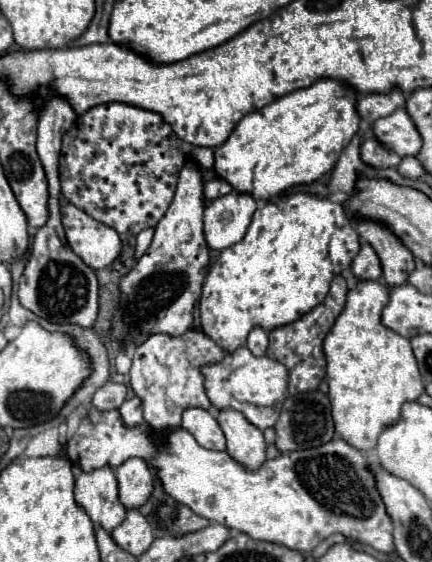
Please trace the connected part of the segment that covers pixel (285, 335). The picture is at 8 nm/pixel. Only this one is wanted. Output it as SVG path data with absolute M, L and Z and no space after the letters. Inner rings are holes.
M342 275L334 277L330 291L320 305L316 305L310 313L306 313L298 321L284 325L284 327L278 327L278 329L272 329L268 333L270 345L268 345L266 355L270 359L280 361L288 369L288 377L290 377L288 391L290 391L290 395L298 395L298 393L304 393L304 391L318 389L322 377L326 375L326 359L324 359L324 351L322 351L322 341L324 341L324 335L334 325L334 321L338 319L338 315L342 313L344 303L346 303L346 293L348 293L348 287L346 287L344 277Z

